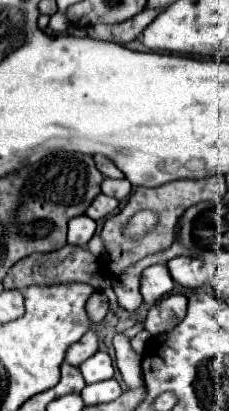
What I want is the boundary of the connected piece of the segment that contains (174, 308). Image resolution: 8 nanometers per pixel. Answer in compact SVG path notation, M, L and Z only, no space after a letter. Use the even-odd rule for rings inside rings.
M170 294L156 302L148 310L148 318L144 322L144 328L150 334L164 334L170 332L180 320L186 316L186 296L184 294Z

